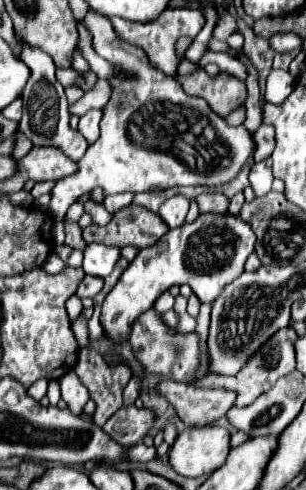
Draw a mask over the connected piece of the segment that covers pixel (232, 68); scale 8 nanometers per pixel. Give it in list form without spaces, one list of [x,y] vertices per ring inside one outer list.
[[[209,51],[197,62],[201,69],[210,63],[217,64],[221,71],[233,74],[241,81],[245,81],[248,76],[246,66],[240,60],[232,58],[227,53]]]

